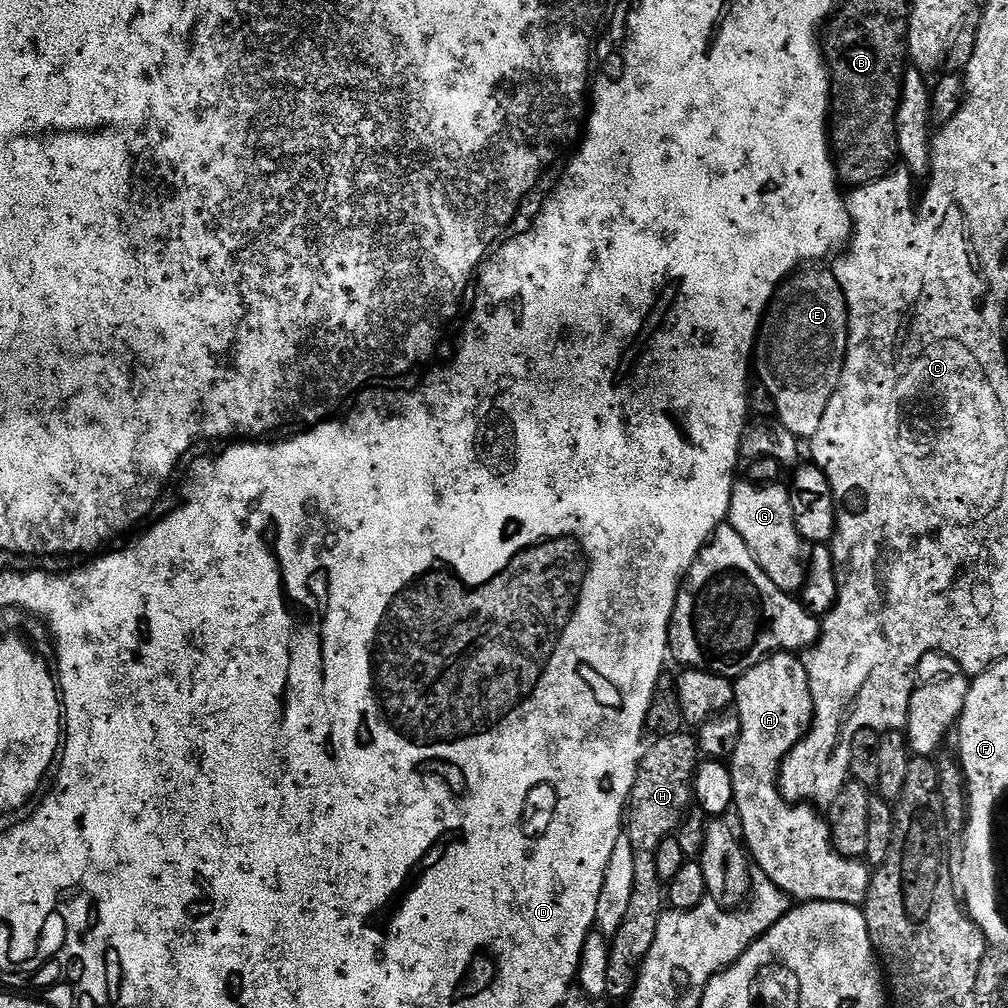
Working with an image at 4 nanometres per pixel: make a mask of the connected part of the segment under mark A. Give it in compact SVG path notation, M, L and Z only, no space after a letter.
M776 652L758 662L758 666L746 670L746 674L735 677L734 687L734 712L740 716L741 732L737 748L730 757L730 767L736 799L734 812L735 815L740 815L738 828L749 857L762 875L770 878L773 886L788 896L789 901L805 904L842 902L863 905L872 881L872 872L864 865L865 861L851 860L838 854L838 850L832 844L827 819L811 803L793 802L780 793L780 767L783 766L790 750L794 750L794 746L804 739L804 735L812 727L810 678L806 674L803 659L791 652Z

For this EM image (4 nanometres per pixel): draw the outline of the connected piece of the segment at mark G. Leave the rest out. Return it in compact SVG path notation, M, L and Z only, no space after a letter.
M747 478L737 479L732 487L727 523L742 534L742 542L750 546L750 554L754 554L758 566L778 590L799 593L806 579L806 542L798 534L794 506L790 506L790 494L783 483L753 484Z

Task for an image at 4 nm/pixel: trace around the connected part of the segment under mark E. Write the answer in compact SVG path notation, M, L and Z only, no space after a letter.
M805 267L803 270L789 276L781 284L780 291L776 294L776 299L769 304L768 311L764 313L764 320L760 323L760 332L756 336L756 346L754 349L755 375L756 372L760 375L760 380L764 383L764 388L768 391L768 396L772 399L773 406L776 407L775 415L782 422L782 426L786 426L786 430L790 430L790 434L794 434L798 438L810 438L816 433L818 426L822 426L822 414L826 414L826 406L830 406L830 398L838 386L838 378L842 378L844 359L848 349L848 307L846 306L846 298L842 294L842 286L836 280L835 271L828 270L828 272L823 272L820 268L823 267Z

